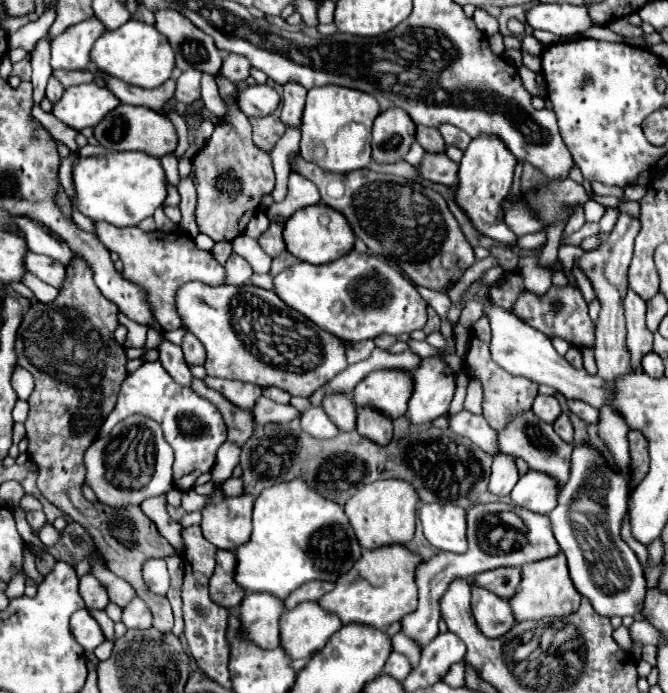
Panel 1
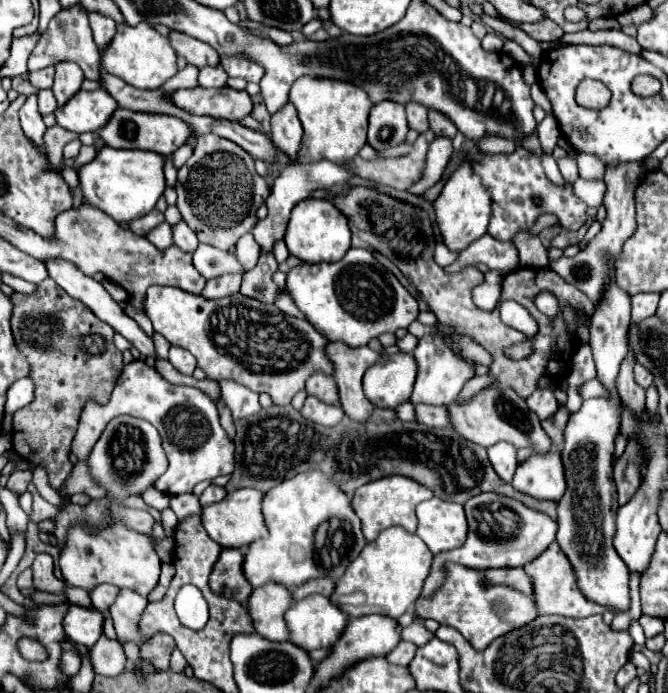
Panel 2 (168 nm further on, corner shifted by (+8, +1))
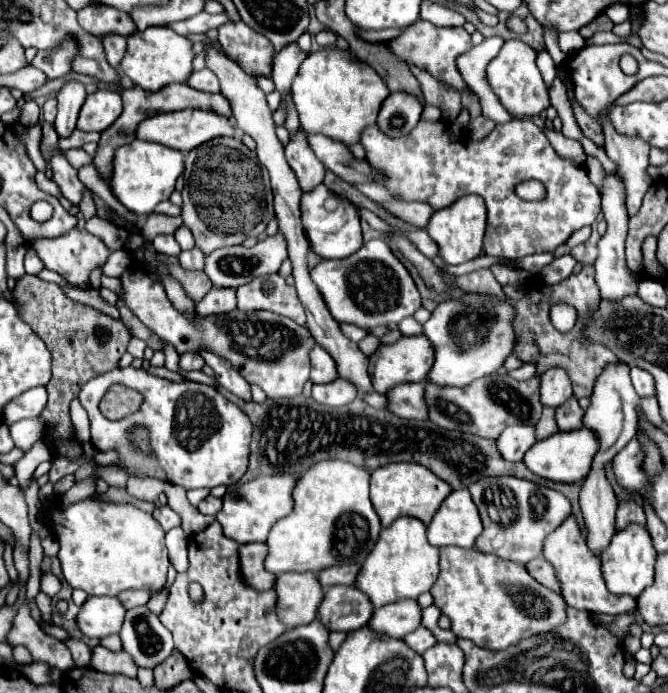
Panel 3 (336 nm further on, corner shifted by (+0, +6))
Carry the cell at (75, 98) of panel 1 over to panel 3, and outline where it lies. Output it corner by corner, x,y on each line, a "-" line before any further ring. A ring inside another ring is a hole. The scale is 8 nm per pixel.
98,90
90,94
78,116
78,130
104,132
122,114
122,98
116,90

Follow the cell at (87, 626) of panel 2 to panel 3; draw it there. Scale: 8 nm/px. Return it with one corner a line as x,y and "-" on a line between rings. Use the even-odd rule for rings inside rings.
96,596
88,598
78,614
80,630
90,638
104,638
110,634
118,634
124,624
126,608
118,602
118,598

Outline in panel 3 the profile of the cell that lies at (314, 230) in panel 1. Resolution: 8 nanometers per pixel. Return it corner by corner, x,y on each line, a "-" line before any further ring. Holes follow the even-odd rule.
316,186
316,190
302,194
302,224
310,248
322,258
346,258
348,254
360,250
362,246
362,230
360,230
360,216
348,198
336,196
336,208
330,210
326,204
334,200
334,194
324,186

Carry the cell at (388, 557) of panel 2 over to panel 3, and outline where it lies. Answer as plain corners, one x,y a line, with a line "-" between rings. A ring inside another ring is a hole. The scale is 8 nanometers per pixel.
398,518
392,526
380,532
374,550
368,554
356,586
370,596
372,606
396,602
400,598
416,600
422,592
428,592
438,576
438,548
426,540
426,526
416,518

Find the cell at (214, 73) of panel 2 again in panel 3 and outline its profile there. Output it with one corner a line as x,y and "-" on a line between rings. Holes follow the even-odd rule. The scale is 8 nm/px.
204,68
200,72
194,72
188,80
188,86
192,86
194,90
200,90
200,92
208,92
208,94
216,94
220,92
220,84
218,84
218,78
212,74
212,70

